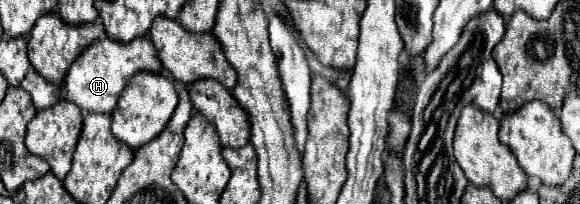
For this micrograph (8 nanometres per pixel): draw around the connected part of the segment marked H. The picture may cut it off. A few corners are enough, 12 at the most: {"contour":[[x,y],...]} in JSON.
{"contour":[[147,35],[91,43],[67,71],[65,99],[111,113],[137,71],[161,73]]}

